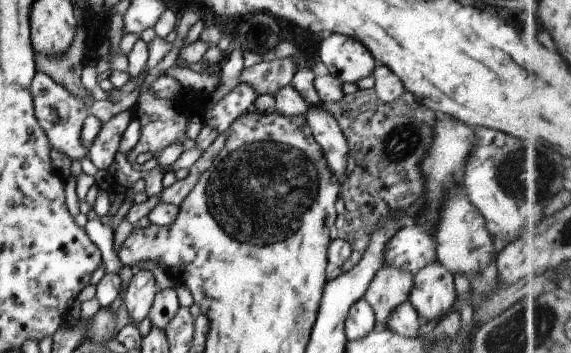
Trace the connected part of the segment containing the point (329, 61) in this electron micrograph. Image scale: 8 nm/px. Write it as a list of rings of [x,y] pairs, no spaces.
[[[331,34],[321,41],[319,58],[330,74],[342,83],[356,83],[374,71],[376,60],[359,40]]]

